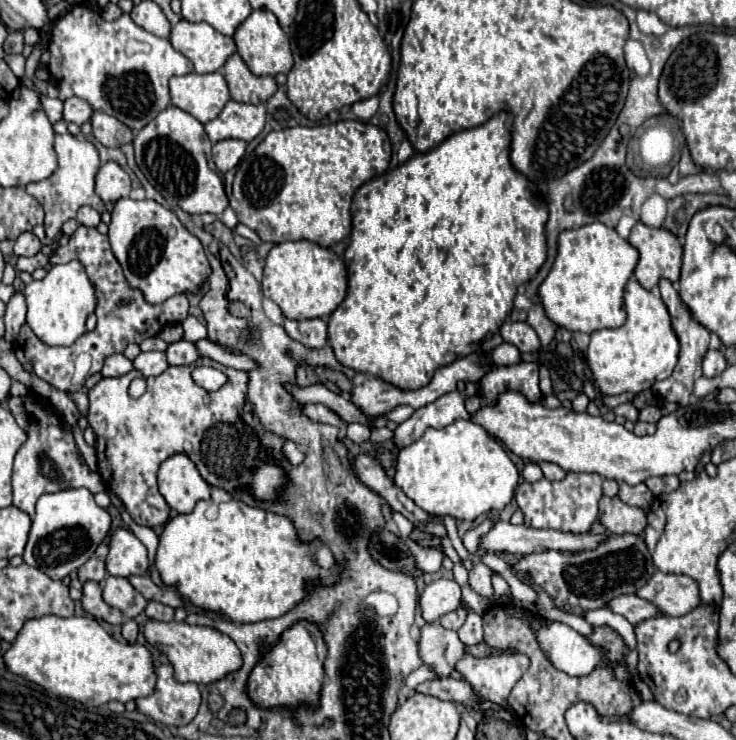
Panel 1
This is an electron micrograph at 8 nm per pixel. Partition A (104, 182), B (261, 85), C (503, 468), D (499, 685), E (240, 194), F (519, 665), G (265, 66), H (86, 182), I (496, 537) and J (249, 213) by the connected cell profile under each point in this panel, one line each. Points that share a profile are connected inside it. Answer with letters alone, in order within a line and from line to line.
A
B
C
D F
E J
G
H
I

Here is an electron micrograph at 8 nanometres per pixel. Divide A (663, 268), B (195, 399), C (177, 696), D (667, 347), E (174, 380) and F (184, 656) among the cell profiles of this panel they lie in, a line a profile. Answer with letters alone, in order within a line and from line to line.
A
B E
C
D
F

